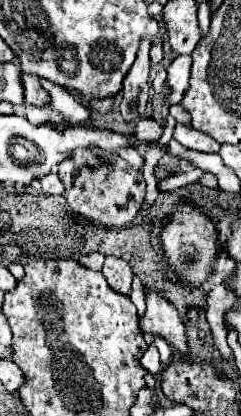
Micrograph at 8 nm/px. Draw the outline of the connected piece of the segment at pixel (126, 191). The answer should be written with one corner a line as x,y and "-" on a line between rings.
76,150
74,158
68,158
58,166
58,176
66,186
64,196
68,206
76,214
106,228
128,226
136,216
136,206
144,200
146,182
142,172
130,168
120,156
106,154
104,150

